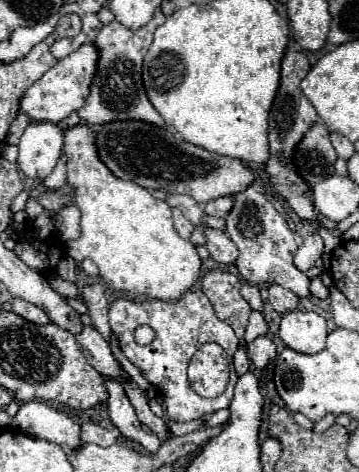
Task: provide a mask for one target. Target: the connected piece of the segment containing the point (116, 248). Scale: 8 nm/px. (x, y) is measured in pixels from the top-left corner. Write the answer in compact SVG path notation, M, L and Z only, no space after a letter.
M79 123L63 131L63 153L67 157L67 183L73 187L73 203L81 211L81 237L65 243L67 255L71 255L75 261L83 261L85 257L93 259L99 267L101 279L111 289L131 291L169 303L177 301L197 281L201 259L193 243L181 239L173 229L171 207L165 201L155 199L145 187L115 177L99 159L95 147L95 131L87 123Z

